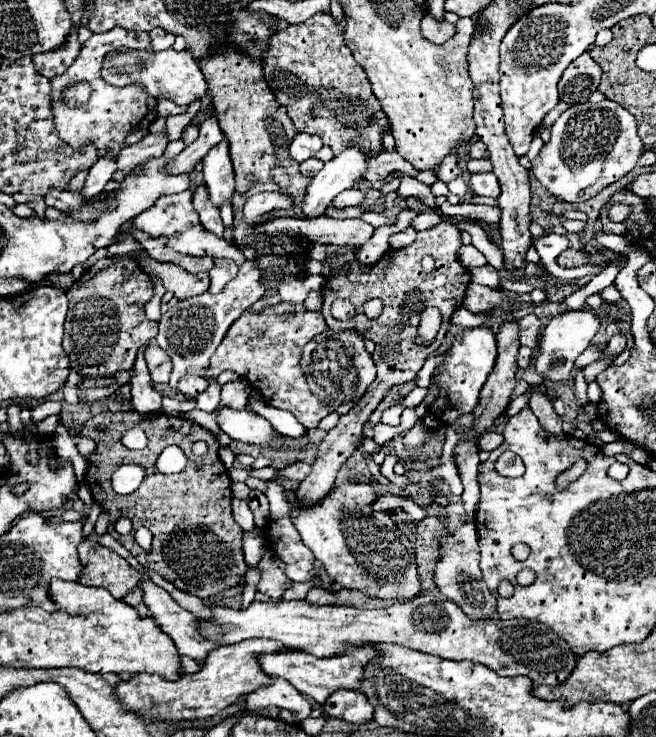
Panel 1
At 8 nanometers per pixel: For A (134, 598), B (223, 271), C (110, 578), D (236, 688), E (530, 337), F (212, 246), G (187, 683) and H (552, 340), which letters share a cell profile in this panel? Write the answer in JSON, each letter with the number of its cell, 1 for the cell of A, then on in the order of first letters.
{"A":1,"B":2,"C":3,"D":4,"E":5,"F":6,"G":4,"H":7}

